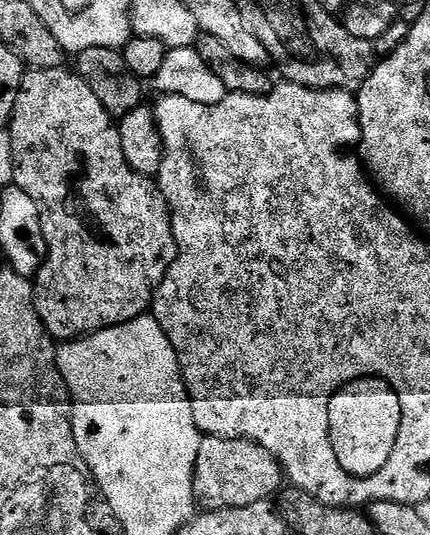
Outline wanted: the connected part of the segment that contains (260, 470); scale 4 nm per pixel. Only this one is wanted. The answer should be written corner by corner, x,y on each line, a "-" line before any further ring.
201,436
198,459
194,467
194,495
201,510
245,509
259,501
269,500
273,496
271,493
275,494
281,488
280,481
282,485
282,470
279,463
261,445
245,441
243,437

